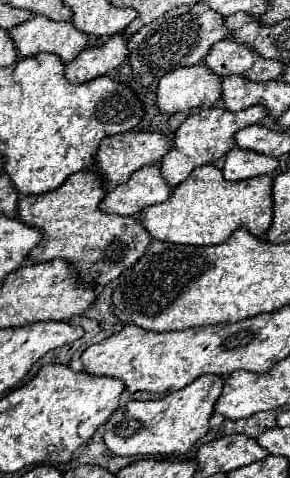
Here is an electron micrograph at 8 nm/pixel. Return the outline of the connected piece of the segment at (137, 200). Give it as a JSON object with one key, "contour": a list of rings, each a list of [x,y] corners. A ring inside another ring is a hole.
{"contour":[[[150,164],[136,170],[130,182],[110,190],[102,200],[100,208],[108,214],[134,216],[146,206],[166,202],[170,194],[172,194],[172,186],[160,174],[158,164]]]}

